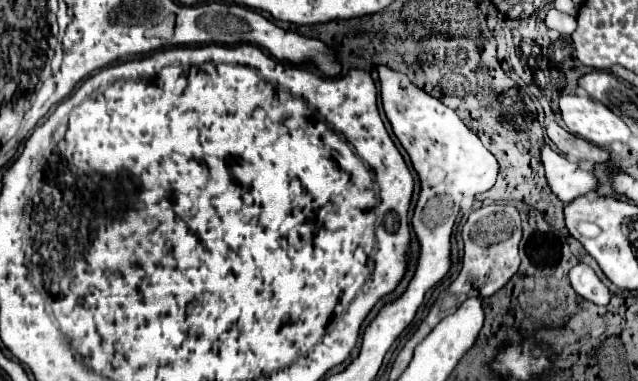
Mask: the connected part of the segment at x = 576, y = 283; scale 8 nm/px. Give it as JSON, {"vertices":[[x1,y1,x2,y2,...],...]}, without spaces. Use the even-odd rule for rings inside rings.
{"vertices":[[587,264,573,266,569,272,569,280,571,280,573,290,579,296,583,296,583,298,587,298,599,306,609,304,609,298,611,298,609,288,599,280,599,276]]}

